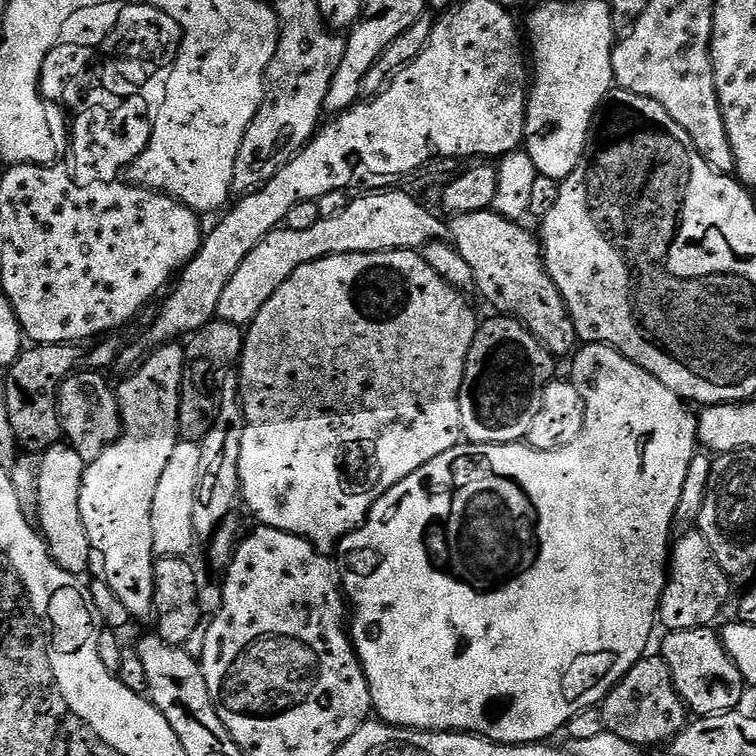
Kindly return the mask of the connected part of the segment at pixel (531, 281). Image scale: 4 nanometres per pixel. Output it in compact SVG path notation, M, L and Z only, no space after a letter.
M495 210L452 216L450 243L458 250L458 254L462 254L462 262L467 262L470 270L474 270L475 291L481 292L497 308L495 310L497 313L519 320L552 353L553 357L560 358L564 355L567 357L578 344L576 327L572 324L572 317L568 314L568 308L564 304L558 286L554 286L554 282L546 270L539 239L533 233L531 236L523 228L524 226L523 223L500 216Z

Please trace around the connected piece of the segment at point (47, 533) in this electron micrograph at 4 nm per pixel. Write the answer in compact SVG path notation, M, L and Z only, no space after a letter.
M67 442L49 448L39 457L39 461L40 469L36 475L36 505L40 515L38 528L48 546L48 555L59 568L66 570L71 576L83 577L88 563L94 560L92 543L86 534L86 526L82 526L82 514L78 506L80 479L84 477L86 462Z

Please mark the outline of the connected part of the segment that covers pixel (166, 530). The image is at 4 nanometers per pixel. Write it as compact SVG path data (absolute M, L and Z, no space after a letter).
M181 440L174 454L170 454L170 462L166 462L166 470L162 470L162 479L158 482L157 492L154 493L154 510L152 511L154 553L157 557L187 557L192 544L197 543L194 530L194 502L196 501L196 483L201 458L202 450L199 444Z

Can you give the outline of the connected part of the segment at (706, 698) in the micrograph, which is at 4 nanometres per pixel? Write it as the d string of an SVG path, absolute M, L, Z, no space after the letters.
M711 627L668 632L662 655L670 666L670 674L678 694L697 717L720 716L741 707L746 685L738 666L726 654L719 635Z

